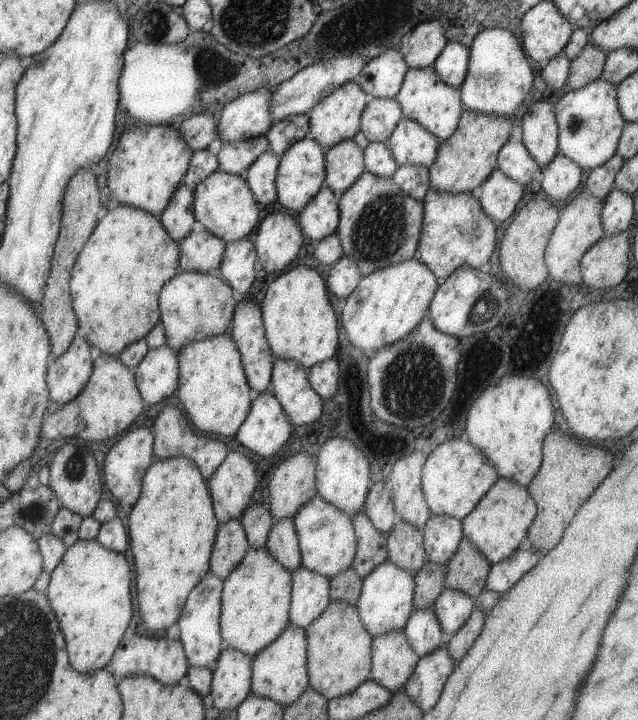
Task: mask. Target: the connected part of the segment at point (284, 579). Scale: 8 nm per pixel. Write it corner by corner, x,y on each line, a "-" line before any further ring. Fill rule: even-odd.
248,547
244,558
227,574
223,580
223,593
221,596
221,633
230,647
245,652
250,658
268,646
290,623
289,612
291,609
291,572
280,564
276,557
264,547

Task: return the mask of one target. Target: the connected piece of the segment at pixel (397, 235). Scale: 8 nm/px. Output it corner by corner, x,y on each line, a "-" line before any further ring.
364,171
352,186
339,195
340,218
337,228
344,255
349,256
360,269
361,276
417,256
423,225
423,202
404,192
392,177
381,177

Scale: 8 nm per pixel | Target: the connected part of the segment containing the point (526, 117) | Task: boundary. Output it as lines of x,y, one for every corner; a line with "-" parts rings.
542,98
529,101
519,116
523,143
541,166
546,166
559,152
559,126
554,107

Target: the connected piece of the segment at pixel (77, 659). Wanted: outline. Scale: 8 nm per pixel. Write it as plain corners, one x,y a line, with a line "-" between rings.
79,538
67,547
62,560
51,572
44,592
64,633
69,663
77,671
93,673
104,669
112,660
134,616
130,582
130,564
124,553
106,548
97,539

